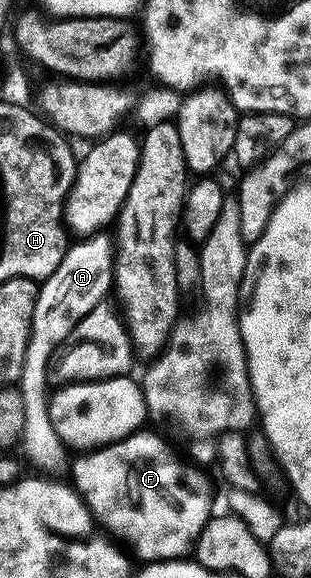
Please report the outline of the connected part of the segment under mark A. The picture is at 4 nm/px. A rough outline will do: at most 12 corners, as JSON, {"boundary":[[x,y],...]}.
{"boundary":[[99,233],[67,246],[41,280],[16,390],[20,448],[39,472],[66,463],[50,420],[54,350],[103,302],[114,248]]}

